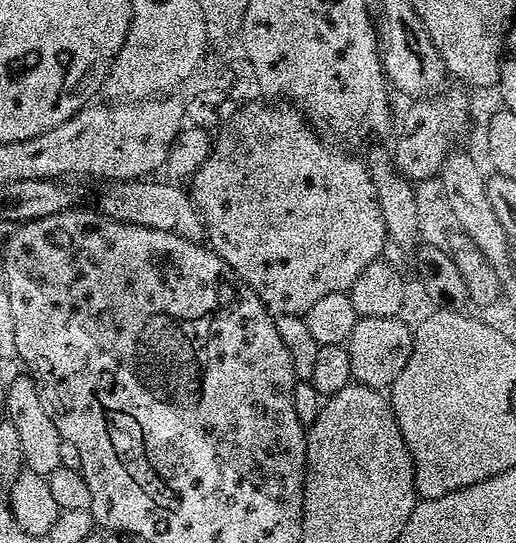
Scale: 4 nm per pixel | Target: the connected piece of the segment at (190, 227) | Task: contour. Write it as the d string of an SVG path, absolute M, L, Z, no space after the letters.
M132 181L108 186L111 188L103 195L102 214L116 223L125 224L126 227L153 229L155 232L181 237L190 243L202 244L207 239L207 227L203 224L203 215L194 198L188 192L186 195L179 187L155 182Z

